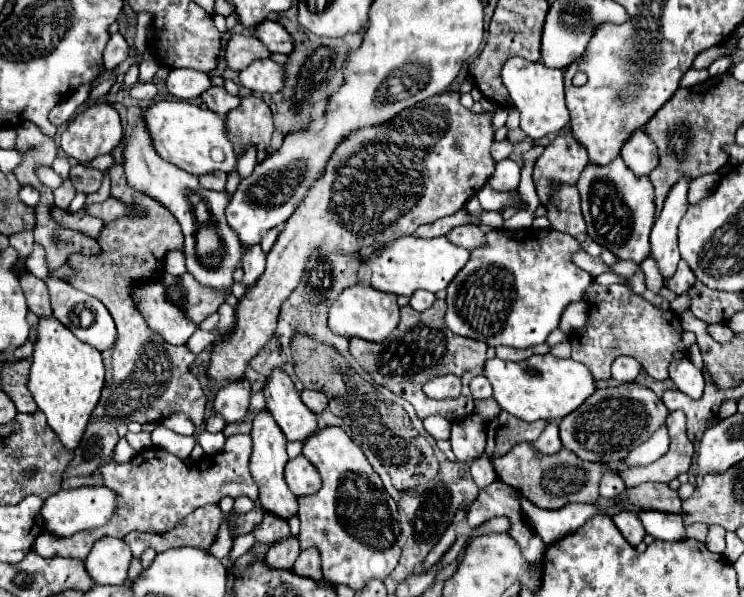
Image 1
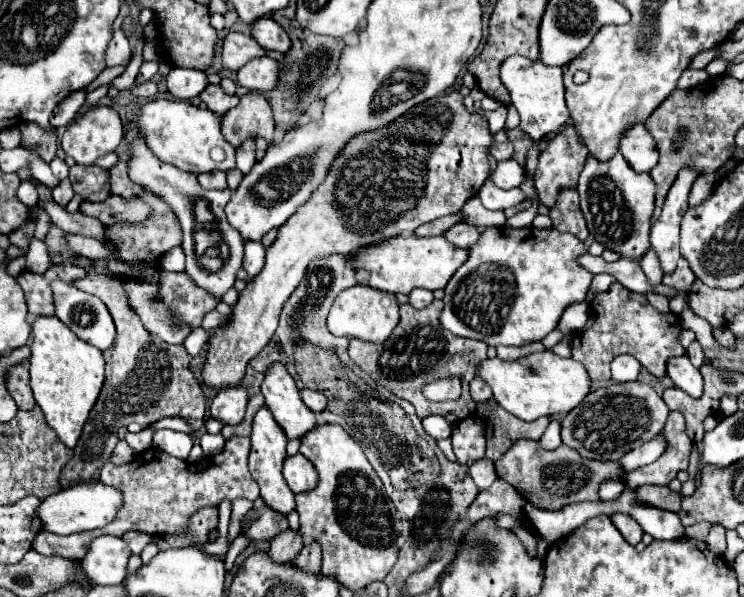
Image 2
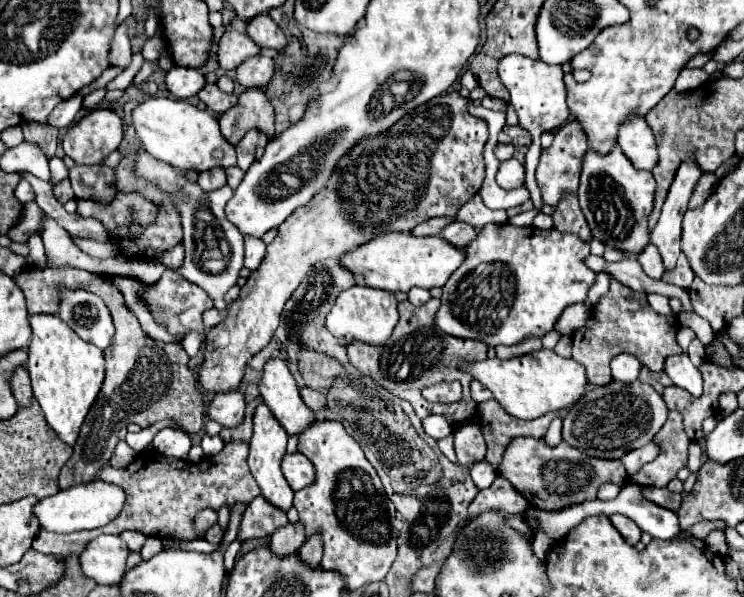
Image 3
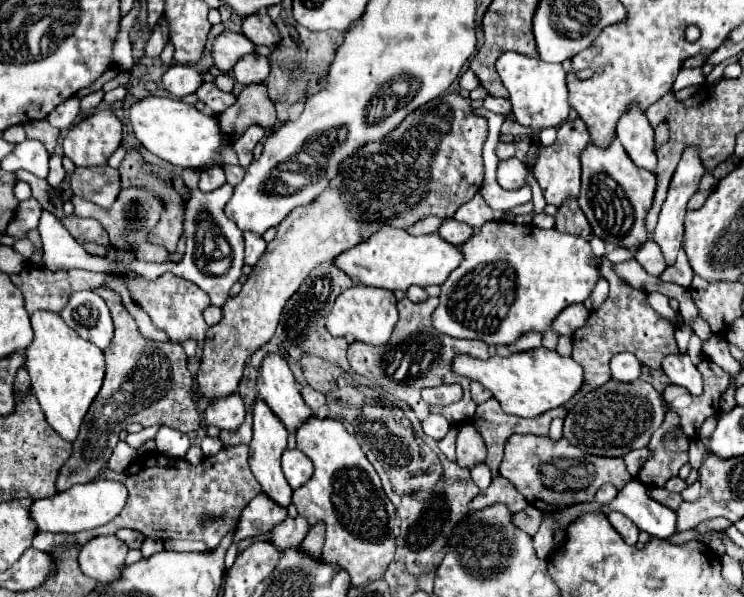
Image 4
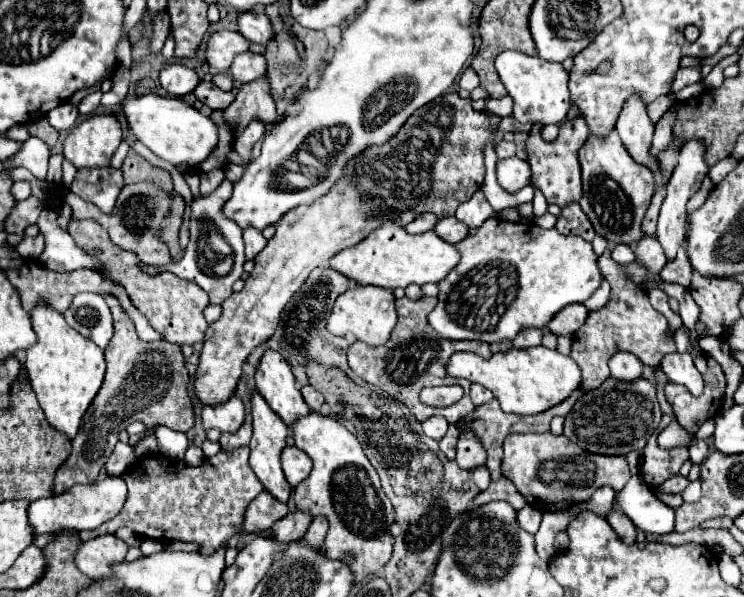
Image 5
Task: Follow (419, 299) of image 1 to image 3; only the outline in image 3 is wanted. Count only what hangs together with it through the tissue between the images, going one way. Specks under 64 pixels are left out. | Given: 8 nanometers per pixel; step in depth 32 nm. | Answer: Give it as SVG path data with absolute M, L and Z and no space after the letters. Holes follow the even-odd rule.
M412 288L412 290L408 292L408 300L410 300L414 306L420 306L420 304L424 304L424 302L430 300L430 292L428 292L428 290L422 290L422 288Z

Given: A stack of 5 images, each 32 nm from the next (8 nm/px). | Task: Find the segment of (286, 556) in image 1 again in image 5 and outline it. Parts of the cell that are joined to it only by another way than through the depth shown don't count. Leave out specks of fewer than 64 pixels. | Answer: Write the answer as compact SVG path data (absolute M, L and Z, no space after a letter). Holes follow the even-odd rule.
M296 510L296 512L290 512L284 518L280 518L272 526L272 532L276 534L276 540L280 540L280 542L292 542L292 540L302 538L306 534L310 522L312 522L310 512Z

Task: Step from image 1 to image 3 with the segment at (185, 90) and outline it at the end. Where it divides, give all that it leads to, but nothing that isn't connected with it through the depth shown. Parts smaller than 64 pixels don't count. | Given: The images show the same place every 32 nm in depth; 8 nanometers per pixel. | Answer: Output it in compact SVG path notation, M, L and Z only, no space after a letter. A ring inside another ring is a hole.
M174 66L166 72L166 88L170 94L176 98L188 98L198 94L198 90L206 84L204 74L200 74L196 68L184 68L184 66Z

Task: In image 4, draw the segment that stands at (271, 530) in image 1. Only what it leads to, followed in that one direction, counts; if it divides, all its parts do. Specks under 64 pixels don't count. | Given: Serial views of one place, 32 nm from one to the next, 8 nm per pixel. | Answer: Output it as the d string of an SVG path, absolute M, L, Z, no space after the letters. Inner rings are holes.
M264 492L258 494L248 508L244 508L242 512L242 520L240 520L240 530L235 533L232 544L237 544L242 538L248 536L260 536L268 530L272 530L276 524L280 524L280 520L286 518L286 508L276 504L270 496L266 496Z

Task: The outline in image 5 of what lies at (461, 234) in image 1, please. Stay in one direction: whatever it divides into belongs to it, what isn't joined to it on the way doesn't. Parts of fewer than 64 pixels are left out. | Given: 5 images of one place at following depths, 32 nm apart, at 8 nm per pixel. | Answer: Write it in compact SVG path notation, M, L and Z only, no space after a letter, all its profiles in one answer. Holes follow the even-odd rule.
M454 216L440 218L440 220L436 222L434 232L436 232L442 240L446 240L446 242L450 242L450 244L456 244L456 242L460 242L464 236L468 236L466 224L462 224L462 222L456 220Z

